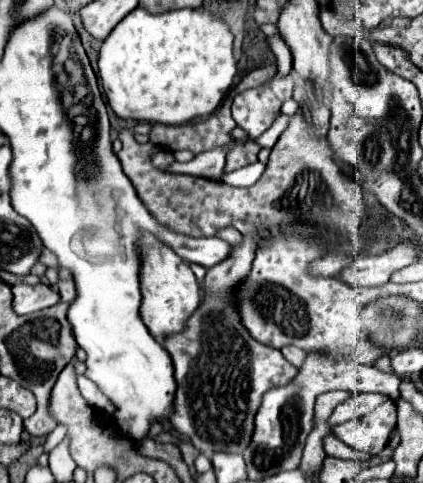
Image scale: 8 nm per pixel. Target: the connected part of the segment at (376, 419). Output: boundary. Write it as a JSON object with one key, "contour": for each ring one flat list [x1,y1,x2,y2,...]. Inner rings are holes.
{"contour":[[386,402,376,410,368,412,366,416,334,426,332,434,360,452,378,454,386,448,388,434,394,430,394,426,396,426,394,404]]}

